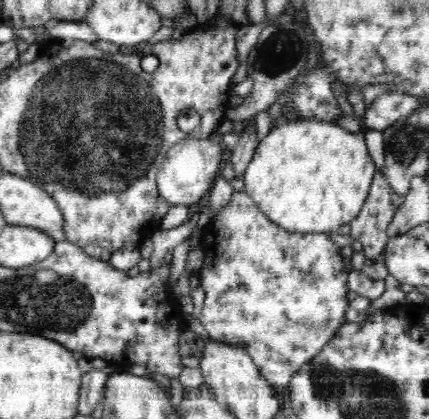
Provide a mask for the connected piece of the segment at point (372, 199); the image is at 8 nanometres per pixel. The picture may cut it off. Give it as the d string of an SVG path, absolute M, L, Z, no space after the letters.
M377 169L362 210L348 223L349 235L355 240L362 242L364 254L368 259L380 257L386 243L389 241L387 230L397 211L396 207L392 205L392 194L393 190L387 177L382 174L380 169Z

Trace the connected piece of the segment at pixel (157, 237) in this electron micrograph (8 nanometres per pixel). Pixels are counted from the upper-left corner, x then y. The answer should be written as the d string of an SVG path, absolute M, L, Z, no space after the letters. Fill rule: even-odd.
M193 215L188 217L188 220L180 226L168 230L161 228L151 236L153 244L153 251L149 257L151 270L156 270L162 266L166 252L172 251L178 244L184 243L194 230L196 223L197 217Z

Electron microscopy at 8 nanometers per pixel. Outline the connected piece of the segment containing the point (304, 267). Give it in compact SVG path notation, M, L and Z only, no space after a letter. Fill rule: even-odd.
M234 191L230 202L209 220L200 236L199 248L205 254L197 273L205 292L203 308L198 315L200 322L215 342L244 348L262 378L282 397L287 395L294 372L322 352L338 328L346 323L350 270L344 265L341 248L329 235L290 232L280 228L262 213L246 191Z

